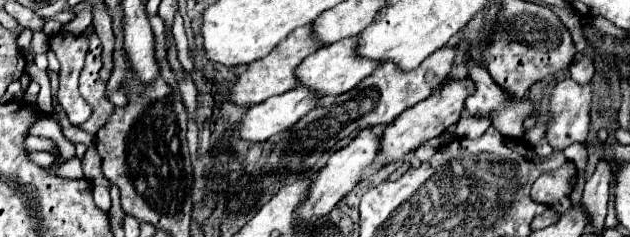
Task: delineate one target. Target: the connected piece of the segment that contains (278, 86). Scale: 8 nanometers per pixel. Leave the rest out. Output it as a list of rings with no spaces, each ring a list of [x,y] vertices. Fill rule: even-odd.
[[[313,25],[299,27],[297,31],[293,31],[293,35],[289,35],[289,39],[285,39],[285,43],[279,43],[275,51],[271,51],[265,59],[257,59],[257,63],[251,63],[247,71],[243,71],[237,77],[235,85],[231,87],[231,101],[237,105],[253,105],[297,87],[299,79],[295,77],[295,69],[301,65],[301,61],[307,55],[311,55],[319,47],[321,47],[321,41],[313,35]]]

